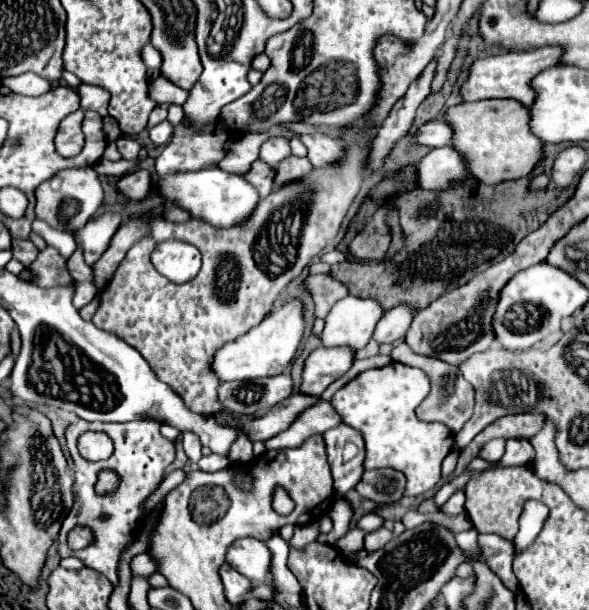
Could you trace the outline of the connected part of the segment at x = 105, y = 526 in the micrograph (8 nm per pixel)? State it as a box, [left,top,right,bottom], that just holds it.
[57,417,175,587]

